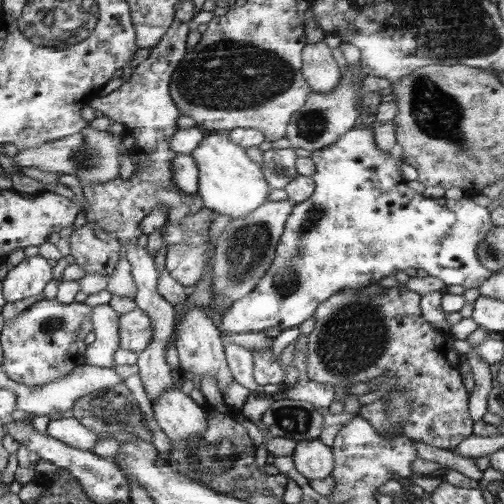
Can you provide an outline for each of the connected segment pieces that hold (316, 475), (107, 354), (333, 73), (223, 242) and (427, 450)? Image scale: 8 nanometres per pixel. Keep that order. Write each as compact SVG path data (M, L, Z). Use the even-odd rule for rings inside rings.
M320 439L301 440L291 454L294 464L309 480L322 480L331 476L335 467L333 447Z
M108 303L93 307L91 319L94 321L95 341L87 345L88 364L114 368L114 353L119 349L120 342L119 315Z
M324 41L307 44L303 48L303 76L312 90L329 93L342 82L342 70L332 58L332 50Z
M289 199L282 202L269 201L250 214L230 221L215 243L212 261L214 295L227 296L234 302L255 290L259 280L275 261L276 248L294 208L295 204Z
M416 441L416 444L420 458L438 462L438 464L445 466L446 470L461 472L472 480L480 481L482 479L483 472L476 465L475 458L462 456L460 453L451 451L450 449L434 448L433 446L424 444L422 441Z

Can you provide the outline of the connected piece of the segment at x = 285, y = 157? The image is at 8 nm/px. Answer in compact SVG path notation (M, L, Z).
M292 148L266 150L264 152L264 177L272 184L272 189L284 189L297 178L296 156Z

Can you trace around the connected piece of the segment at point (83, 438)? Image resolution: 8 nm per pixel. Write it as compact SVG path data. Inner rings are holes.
M56 415L47 426L48 436L78 450L91 451L99 441L96 432L78 422L74 417L65 418Z

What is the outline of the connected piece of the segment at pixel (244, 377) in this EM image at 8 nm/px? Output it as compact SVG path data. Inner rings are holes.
M230 343L228 345L228 367L232 368L232 377L251 391L252 395L262 392L265 395L278 394L283 390L278 384L260 385L253 378L254 360L250 350Z

